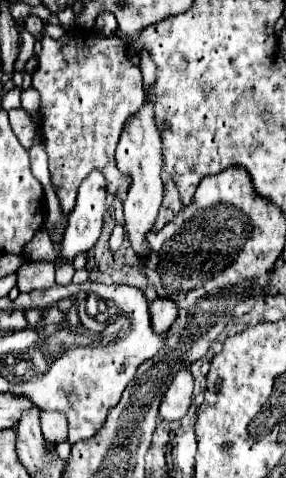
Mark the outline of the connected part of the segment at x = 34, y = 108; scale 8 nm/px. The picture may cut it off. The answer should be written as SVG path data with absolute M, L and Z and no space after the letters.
M29 87L21 92L21 105L30 113L36 113L40 108L40 95L34 88Z

